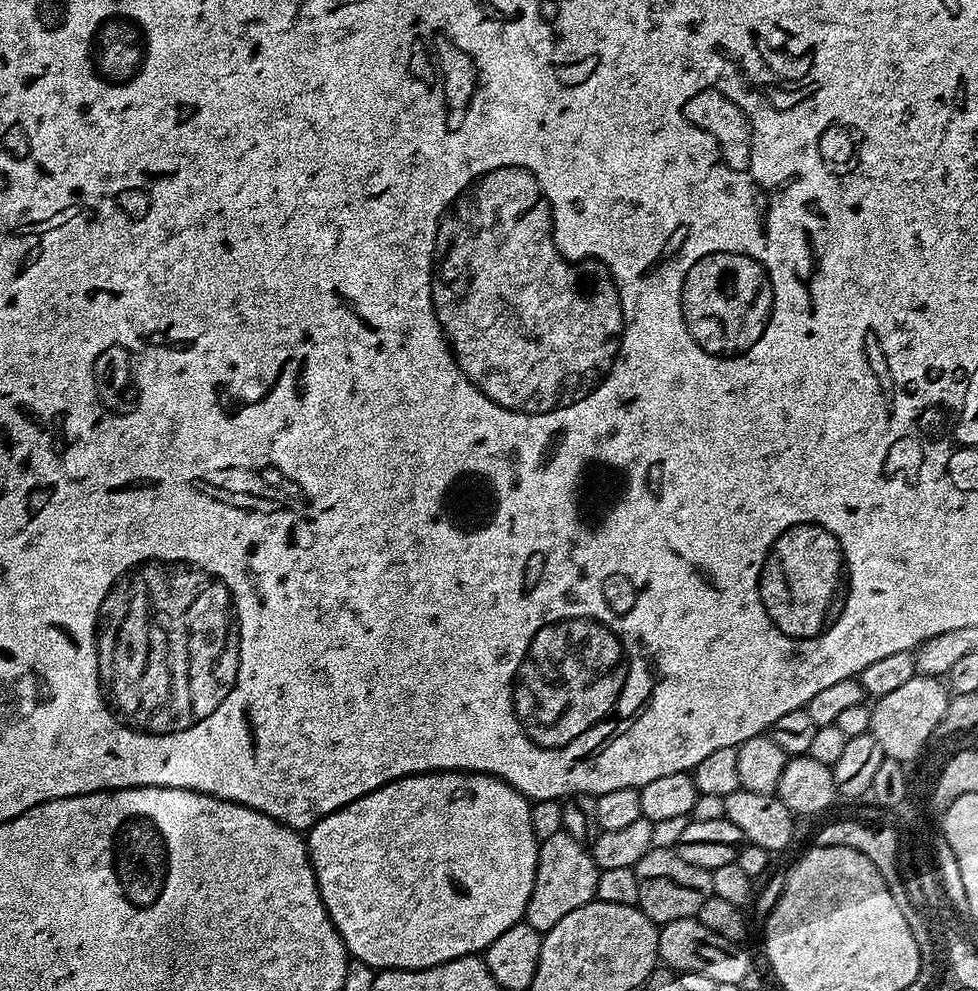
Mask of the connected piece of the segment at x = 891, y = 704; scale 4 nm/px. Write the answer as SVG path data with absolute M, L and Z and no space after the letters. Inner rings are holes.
M913 674L910 682L898 686L891 694L879 697L871 705L872 737L882 746L889 760L909 762L928 744L928 739L937 735L942 718L946 714L950 692L937 677Z

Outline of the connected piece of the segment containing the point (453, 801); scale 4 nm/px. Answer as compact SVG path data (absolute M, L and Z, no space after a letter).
M445 770L417 772L414 776L391 780L389 784L384 784L378 790L342 806L336 812L319 820L306 836L308 854L312 869L316 872L316 885L320 897L326 906L329 918L344 940L344 947L355 959L366 962L377 970L432 968L436 964L445 964L454 958L483 953L494 942L494 938L498 938L498 934L506 934L510 926L524 920L524 911L530 902L530 890L534 890L538 851L538 841L530 826L531 809L532 804L527 796L523 796L521 792L514 790L505 780L500 780L497 776L487 776L485 772Z

